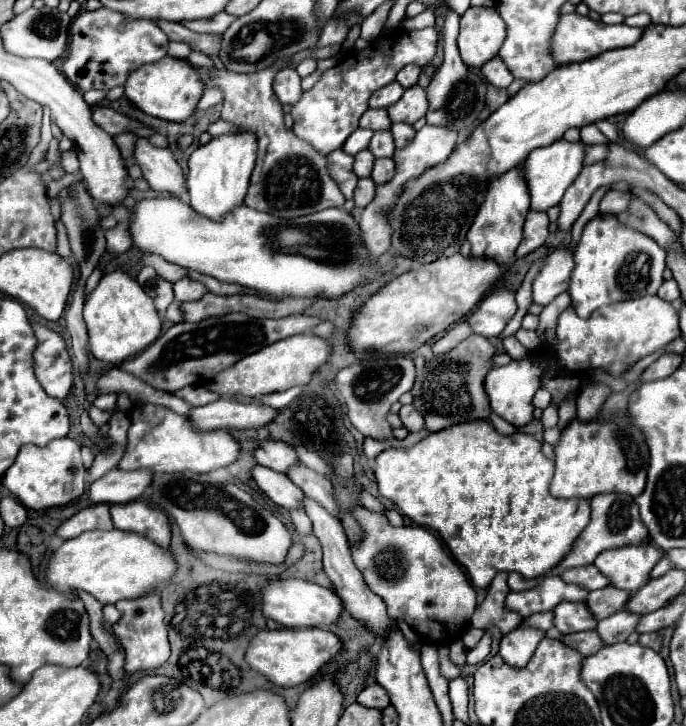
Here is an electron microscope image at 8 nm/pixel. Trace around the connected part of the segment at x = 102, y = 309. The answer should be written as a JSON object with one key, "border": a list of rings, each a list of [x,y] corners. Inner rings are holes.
{"border":[[[124,271],[106,273],[90,291],[84,305],[84,323],[88,329],[90,355],[112,365],[122,365],[146,349],[150,343],[154,343],[162,329],[162,317],[156,311],[152,297],[148,297],[138,281]]]}

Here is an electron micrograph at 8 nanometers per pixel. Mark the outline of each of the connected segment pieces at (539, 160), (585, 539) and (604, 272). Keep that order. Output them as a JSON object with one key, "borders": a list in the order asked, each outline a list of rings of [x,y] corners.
{"borders":[[[[558,139],[546,147],[538,147],[528,155],[528,159],[524,163],[524,173],[526,173],[528,189],[532,195],[530,207],[534,211],[548,211],[552,205],[558,205],[562,201],[564,191],[570,187],[570,183],[578,177],[578,173],[584,167],[582,165],[584,155],[586,155],[586,143],[582,143],[582,141],[570,143],[564,139]]],[[[620,493],[596,495],[594,499],[590,499],[590,507],[592,507],[592,515],[590,515],[588,527],[574,541],[572,551],[562,559],[562,563],[558,563],[546,575],[560,575],[562,571],[572,569],[572,567],[592,565],[594,559],[596,559],[596,555],[600,555],[602,551],[608,551],[608,549],[626,547],[626,545],[640,545],[640,543],[648,543],[650,541],[648,529],[646,529],[646,525],[640,519],[638,505],[632,501],[630,495],[620,495]]],[[[614,215],[592,219],[584,227],[582,239],[574,253],[574,271],[568,295],[572,307],[582,319],[588,319],[596,309],[616,301],[626,301],[644,295],[656,295],[664,273],[666,251],[654,239],[622,227]]]]}

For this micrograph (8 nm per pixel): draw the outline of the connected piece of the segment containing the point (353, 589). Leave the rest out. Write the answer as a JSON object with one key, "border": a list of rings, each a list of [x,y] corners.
{"border":[[[304,497],[302,503],[304,503],[306,515],[310,517],[310,521],[312,521],[312,525],[314,525],[314,535],[320,539],[322,549],[324,549],[324,571],[326,571],[328,579],[336,585],[336,593],[338,593],[338,597],[342,599],[342,603],[346,605],[346,611],[350,611],[350,613],[352,613],[362,625],[366,625],[374,635],[378,635],[378,637],[384,635],[388,629],[394,627],[394,621],[388,619],[384,601],[368,589],[362,573],[356,569],[356,565],[354,565],[354,561],[352,561],[352,555],[350,555],[350,547],[348,547],[346,535],[344,535],[344,531],[342,531],[342,523],[340,523],[338,519],[334,519],[334,517],[332,517],[320,503],[316,503],[314,499]]]}

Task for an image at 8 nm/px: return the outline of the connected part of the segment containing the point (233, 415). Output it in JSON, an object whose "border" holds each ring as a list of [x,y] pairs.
{"border":[[[218,399],[196,407],[188,417],[198,431],[210,429],[252,429],[270,423],[280,411],[258,403],[238,403],[234,399]]]}

